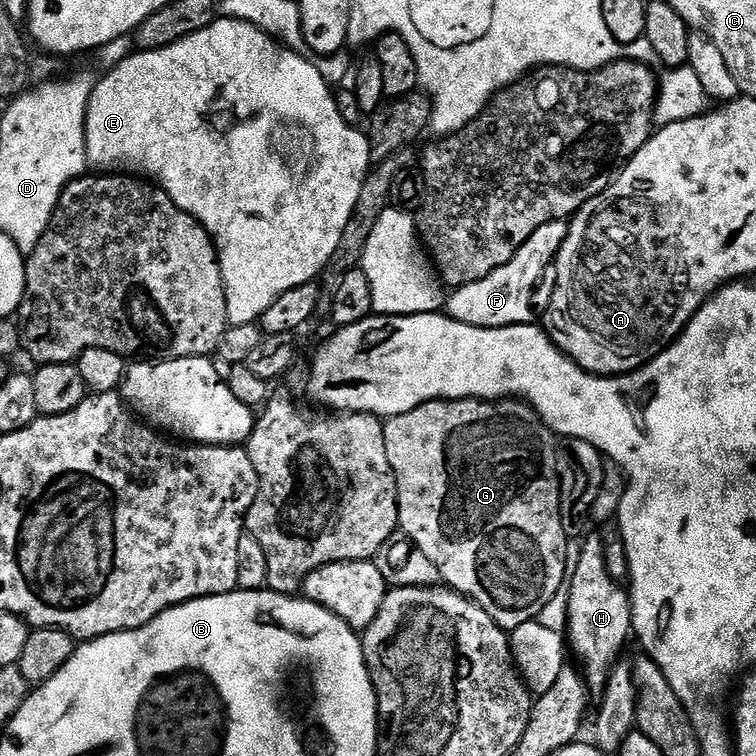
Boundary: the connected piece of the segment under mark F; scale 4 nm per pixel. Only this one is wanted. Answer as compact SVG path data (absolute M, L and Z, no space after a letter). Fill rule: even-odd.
M563 220L538 226L538 230L534 230L534 234L526 238L514 258L506 262L506 266L498 266L498 270L486 274L486 278L455 289L446 300L447 315L453 320L479 328L505 328L515 324L533 323L532 295L536 292L536 283L543 278L547 268L549 271L553 267L567 233L568 224Z

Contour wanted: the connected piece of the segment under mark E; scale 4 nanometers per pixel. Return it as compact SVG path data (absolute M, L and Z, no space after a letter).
M218 18L210 26L153 52L137 51L126 57L123 62L111 69L108 76L101 75L96 81L96 88L88 100L88 110L84 118L84 154L93 169L104 174L114 174L122 169L146 177L156 187L165 192L180 209L194 217L212 236L216 254L220 258L220 273L226 294L228 323L255 324L260 315L268 309L270 302L286 290L294 290L303 284L313 283L316 275L328 267L338 242L342 242L342 230L354 214L354 202L358 202L358 190L368 177L373 163L372 150L368 147L368 138L359 127L348 124L338 114L338 106L333 89L330 87L319 67L307 60L307 55L286 48L272 39L260 28L241 20Z

